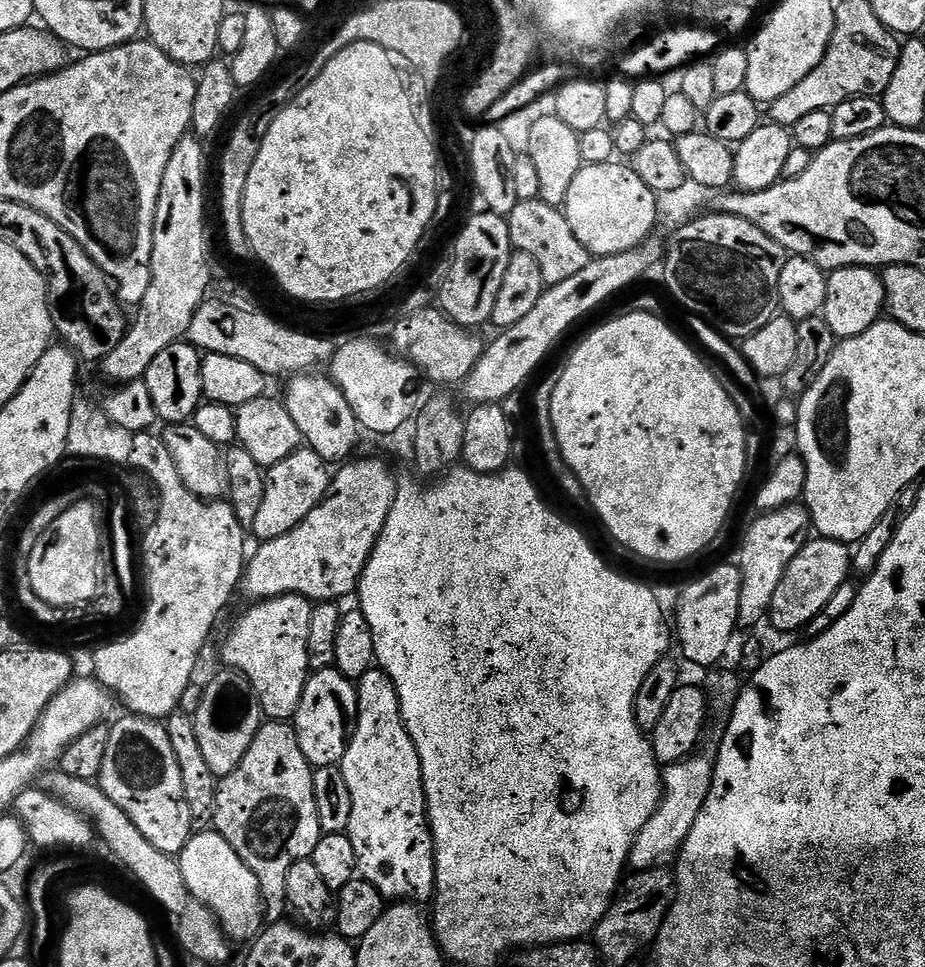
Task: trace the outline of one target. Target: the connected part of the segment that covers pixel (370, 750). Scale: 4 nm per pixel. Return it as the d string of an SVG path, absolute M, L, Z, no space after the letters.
M374 666L356 684L356 718L348 749L338 765L350 790L350 822L347 835L354 846L359 875L372 883L392 902L421 902L436 891L436 855L432 845L432 829L428 827L428 809L424 803L424 779L418 750L410 738L400 713L400 699L394 682Z

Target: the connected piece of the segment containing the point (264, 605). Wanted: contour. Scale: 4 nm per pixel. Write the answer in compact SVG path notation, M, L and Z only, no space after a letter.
M273 596L251 607L224 644L224 660L228 663L225 665L250 681L269 721L291 721L310 675L308 635L313 605L305 596Z

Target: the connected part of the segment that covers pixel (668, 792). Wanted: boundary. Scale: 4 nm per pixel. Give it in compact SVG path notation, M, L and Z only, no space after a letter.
M710 750L693 753L685 760L667 765L662 772L664 794L659 809L651 815L639 832L629 856L629 867L633 871L644 871L657 867L670 854L675 855L697 821L702 806L708 797L713 782L715 753Z

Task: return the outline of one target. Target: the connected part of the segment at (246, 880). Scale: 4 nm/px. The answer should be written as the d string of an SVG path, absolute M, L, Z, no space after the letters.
M197 832L186 842L178 857L186 886L220 920L224 931L233 941L251 942L260 935L266 924L266 912L262 907L260 883L238 854L222 838L219 832Z

